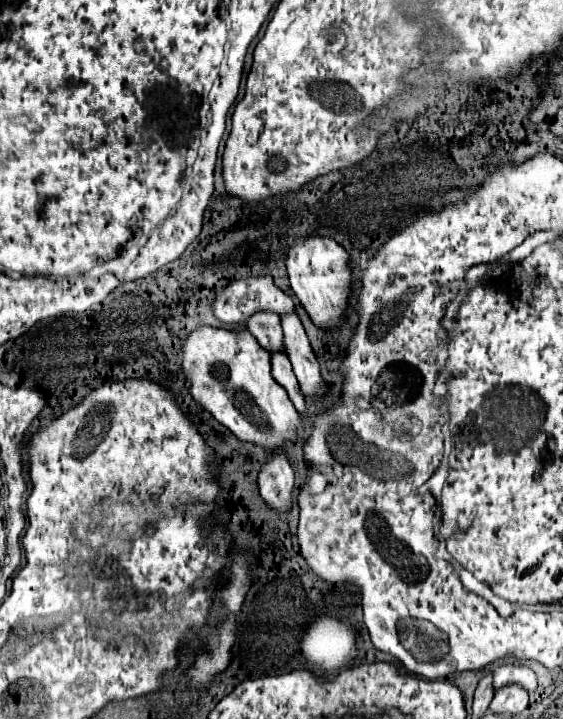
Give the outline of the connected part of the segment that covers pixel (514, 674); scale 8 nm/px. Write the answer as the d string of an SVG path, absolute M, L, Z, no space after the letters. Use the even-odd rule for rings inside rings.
M503 664L493 670L493 688L499 690L507 684L517 684L523 686L527 692L533 692L537 688L537 678L533 670L523 664Z

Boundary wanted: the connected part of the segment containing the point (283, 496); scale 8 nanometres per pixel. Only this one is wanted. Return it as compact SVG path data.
M271 454L259 472L261 498L277 512L289 512L293 508L293 470L285 454Z

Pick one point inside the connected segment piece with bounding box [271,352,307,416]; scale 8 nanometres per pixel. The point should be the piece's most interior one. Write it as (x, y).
(282, 372)

